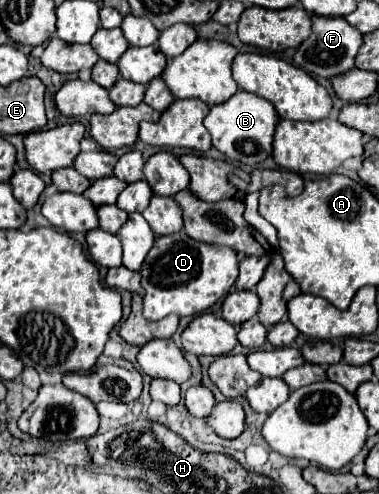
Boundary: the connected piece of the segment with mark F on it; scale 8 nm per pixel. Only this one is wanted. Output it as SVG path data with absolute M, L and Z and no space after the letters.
M318 16L312 24L312 34L308 36L308 40L304 40L298 46L294 54L294 64L304 68L308 74L322 76L322 78L334 78L354 68L354 58L360 46L362 46L362 34L356 32L356 28L352 28L344 18Z

